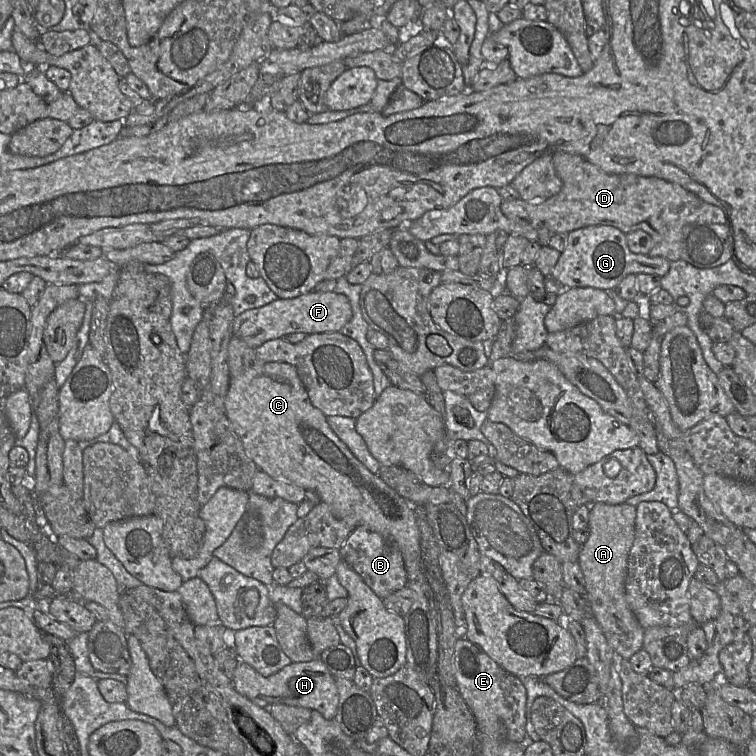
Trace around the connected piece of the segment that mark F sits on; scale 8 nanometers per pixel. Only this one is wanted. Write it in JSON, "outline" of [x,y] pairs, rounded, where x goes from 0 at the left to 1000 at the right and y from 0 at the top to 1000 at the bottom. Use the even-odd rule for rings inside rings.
{"outline":[[[411,385],[385,396],[365,396],[344,407],[323,411],[308,425],[308,444],[323,451],[329,459],[339,462],[348,454],[366,447],[377,447],[382,442],[450,439],[464,423],[466,409],[460,394],[444,386]]]}

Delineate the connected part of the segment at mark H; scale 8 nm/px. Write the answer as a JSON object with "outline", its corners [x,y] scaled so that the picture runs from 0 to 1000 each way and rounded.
{"outline":[[[417,870],[407,876],[385,876],[358,894],[348,894],[325,876],[316,873],[307,896],[312,914],[337,931],[354,935],[358,931],[380,931],[415,938],[433,952],[443,950],[448,918],[443,896],[430,878]]]}

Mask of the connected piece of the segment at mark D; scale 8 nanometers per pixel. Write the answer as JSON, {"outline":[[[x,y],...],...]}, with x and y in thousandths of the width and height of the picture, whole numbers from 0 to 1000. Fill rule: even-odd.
{"outline":[[[749,201],[731,202],[730,213],[735,230],[743,239],[743,249],[739,255],[716,266],[694,266],[688,262],[665,265],[661,276],[667,286],[679,292],[721,300],[730,308],[753,308],[758,304],[784,298],[812,299],[825,310],[848,303],[856,307],[864,317],[864,327],[857,337],[874,339],[886,347],[898,344],[902,340],[902,311],[903,302],[907,298],[919,294],[962,295],[962,287],[952,274],[930,266],[921,257],[898,243],[868,234],[839,230],[806,230],[770,206]]]}

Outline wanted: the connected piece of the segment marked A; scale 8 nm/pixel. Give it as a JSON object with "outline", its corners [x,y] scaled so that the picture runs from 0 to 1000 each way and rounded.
{"outline":[[[829,665],[780,668],[778,714],[769,722],[765,745],[774,767],[774,790],[806,853],[832,873],[851,858],[853,831],[835,808],[827,788],[829,742],[840,712],[841,671]]]}

